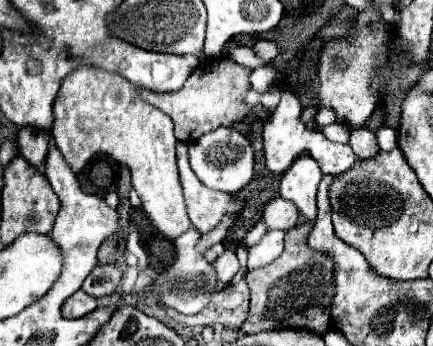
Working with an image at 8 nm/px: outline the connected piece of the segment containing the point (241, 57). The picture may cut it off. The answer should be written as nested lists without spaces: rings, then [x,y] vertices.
[[[226,43],[224,51],[232,61],[236,61],[248,69],[258,69],[258,67],[264,67],[270,63],[270,61],[260,61],[260,57],[256,59],[256,53],[252,53],[250,47],[238,47],[234,43]]]

